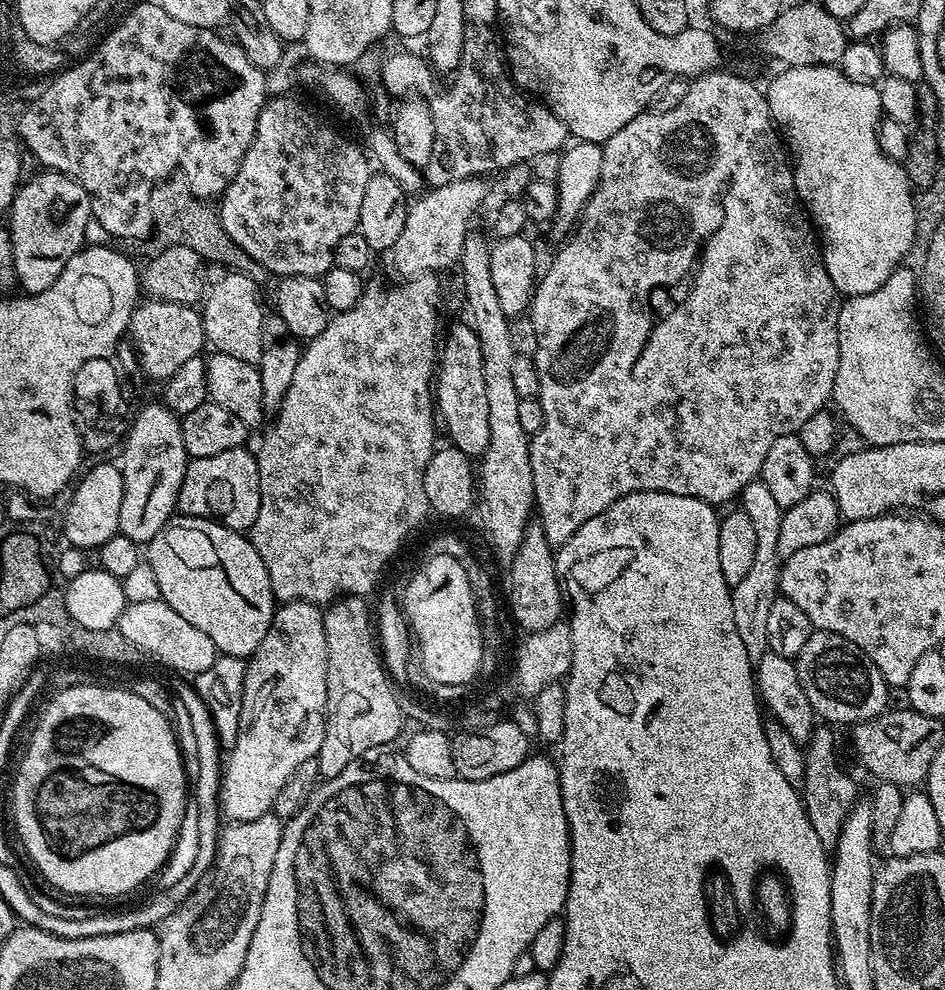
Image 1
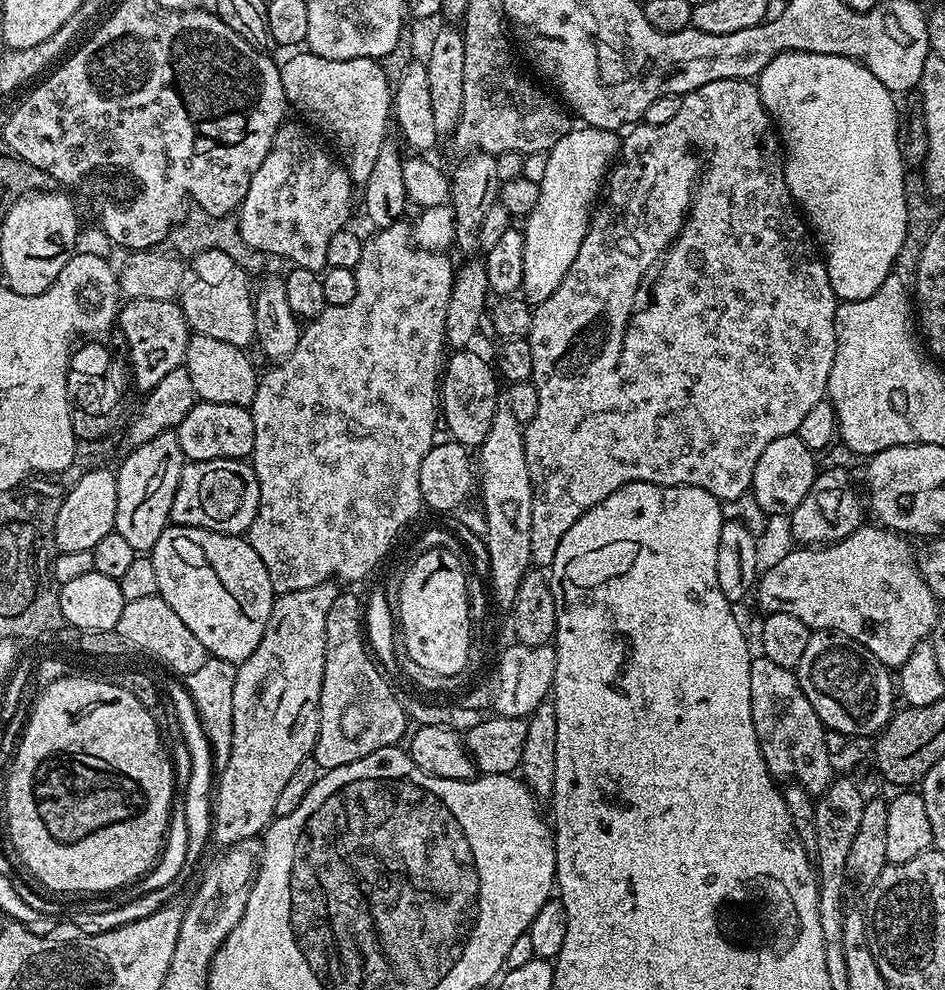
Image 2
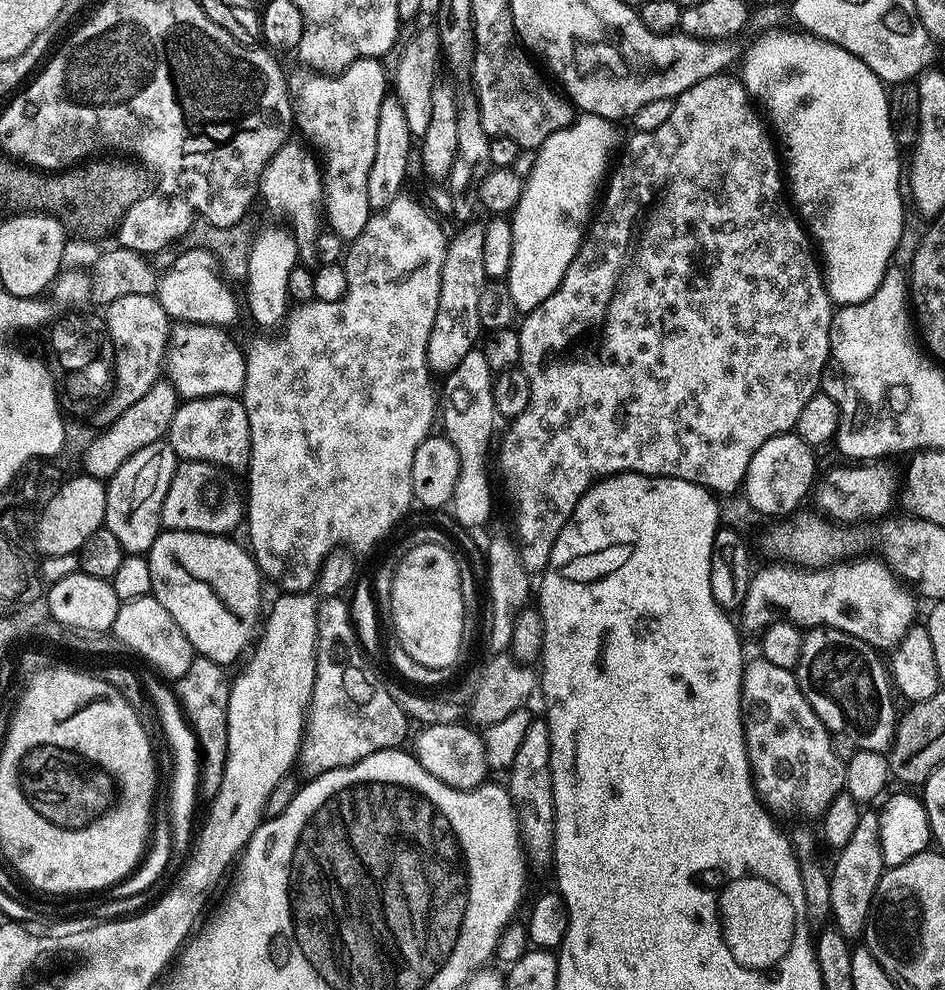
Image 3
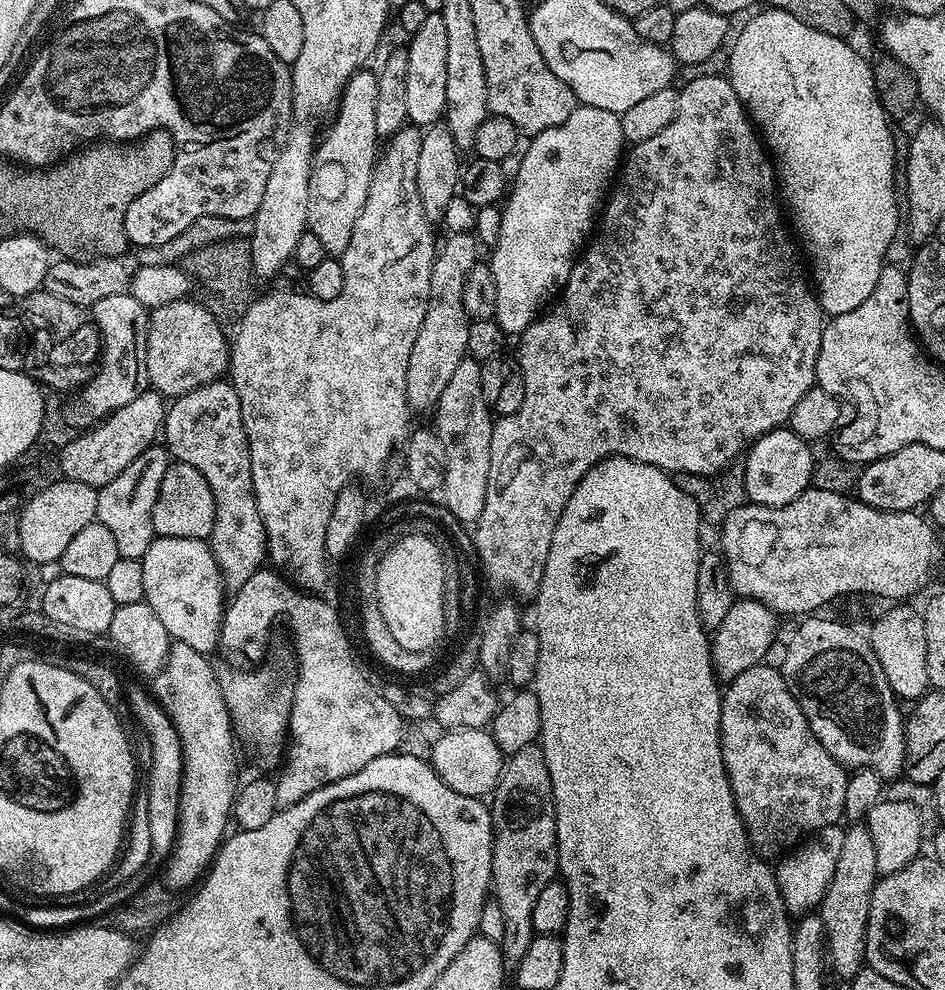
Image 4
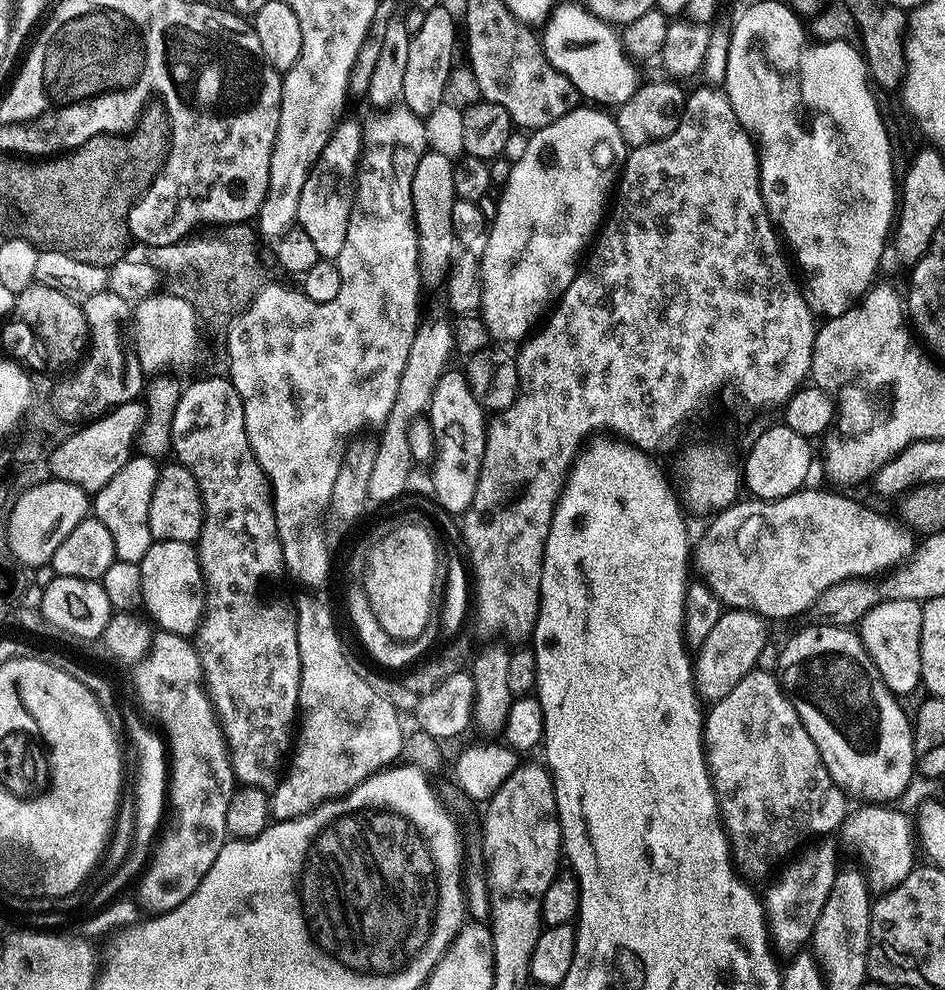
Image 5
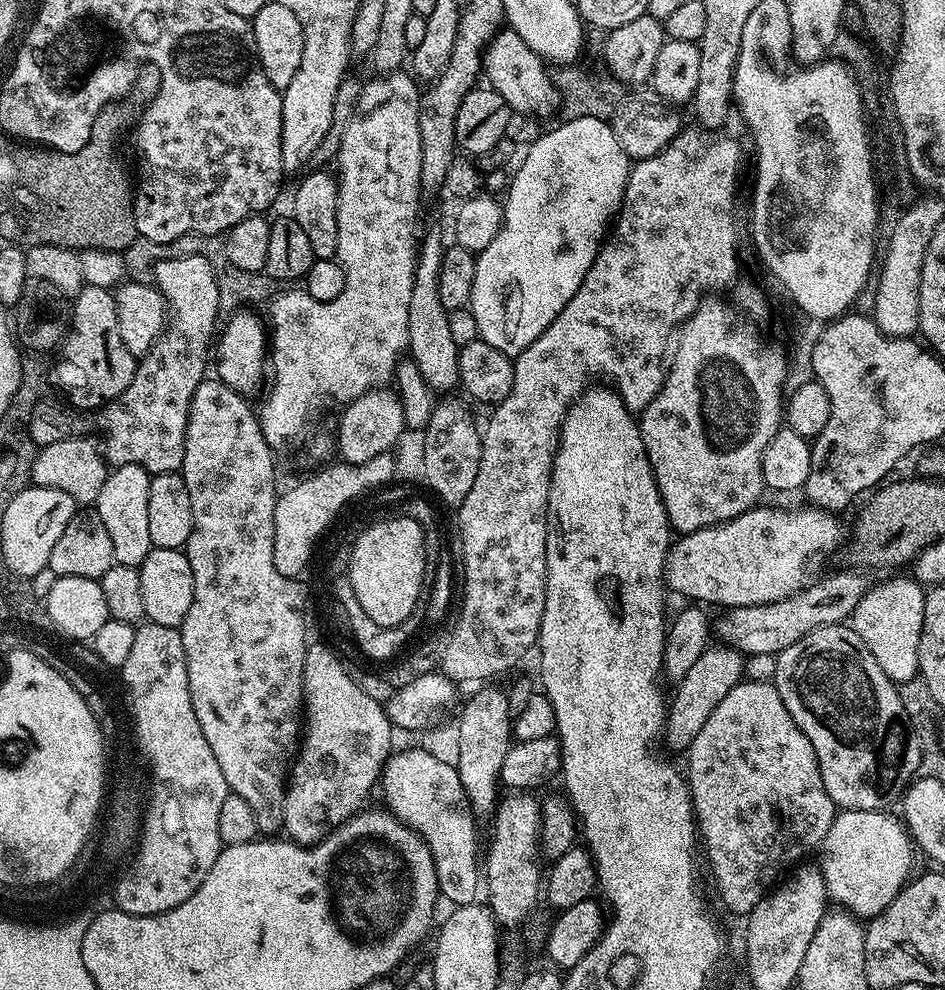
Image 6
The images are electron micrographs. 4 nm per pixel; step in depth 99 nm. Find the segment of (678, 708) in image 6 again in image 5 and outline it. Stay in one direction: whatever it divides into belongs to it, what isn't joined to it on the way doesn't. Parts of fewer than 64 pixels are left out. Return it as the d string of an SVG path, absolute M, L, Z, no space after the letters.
M740 608L721 611L714 630L710 630L706 642L702 642L694 656L696 695L701 701L715 702L726 698L726 694L746 678L746 674L754 671L758 654L770 640L764 627L766 621L757 612L744 612Z

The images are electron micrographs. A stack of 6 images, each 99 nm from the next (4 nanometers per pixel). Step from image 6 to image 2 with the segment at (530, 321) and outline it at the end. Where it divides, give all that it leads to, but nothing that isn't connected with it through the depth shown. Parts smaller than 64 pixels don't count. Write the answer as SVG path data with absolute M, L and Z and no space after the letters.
M576 126L547 152L546 174L539 184L538 206L534 206L522 224L524 249L520 292L528 304L535 306L546 302L546 298L558 290L562 278L566 278L570 266L574 266L578 246L582 246L582 238L586 238L594 205L617 159L621 143L621 137L611 128Z

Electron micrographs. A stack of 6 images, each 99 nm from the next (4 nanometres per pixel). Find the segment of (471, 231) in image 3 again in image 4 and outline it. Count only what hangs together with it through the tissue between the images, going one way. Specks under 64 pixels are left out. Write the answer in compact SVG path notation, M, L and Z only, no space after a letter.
M471 231L448 232L436 250L436 261L430 270L430 298L426 306L426 318L422 318L422 330L414 338L414 350L410 350L410 366L406 366L406 398L413 413L435 409L442 398L442 390L450 383L458 362L468 356L470 319L463 306L463 291L467 276L478 263L478 241Z

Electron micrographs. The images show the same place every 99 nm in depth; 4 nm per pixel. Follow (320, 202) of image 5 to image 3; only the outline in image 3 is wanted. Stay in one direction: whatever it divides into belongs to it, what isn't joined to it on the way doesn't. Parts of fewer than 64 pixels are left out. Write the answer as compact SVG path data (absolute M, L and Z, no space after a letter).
M361 58L339 74L314 74L294 96L294 124L304 131L303 139L318 153L322 161L322 216L327 227L345 242L366 230L373 209L368 201L370 165L374 163L374 141L378 139L378 106L390 88L390 76L384 73L379 59Z

